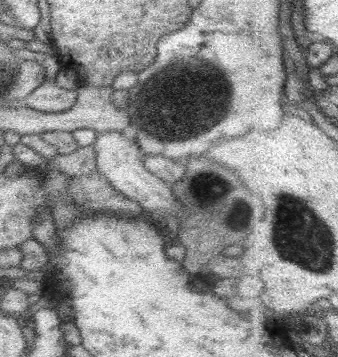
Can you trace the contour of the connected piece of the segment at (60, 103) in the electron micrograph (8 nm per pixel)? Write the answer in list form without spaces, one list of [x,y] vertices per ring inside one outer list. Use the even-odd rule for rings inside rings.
[[[44,80],[29,96],[21,98],[22,107],[32,108],[40,112],[64,112],[76,104],[77,90],[66,90],[57,86],[54,80]]]

